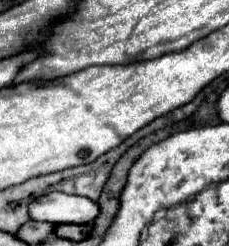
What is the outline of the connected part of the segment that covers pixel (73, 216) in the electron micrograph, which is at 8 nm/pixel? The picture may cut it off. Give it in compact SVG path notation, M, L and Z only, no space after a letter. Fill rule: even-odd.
M49 192L29 206L33 220L51 224L87 224L97 218L97 202L63 192Z

